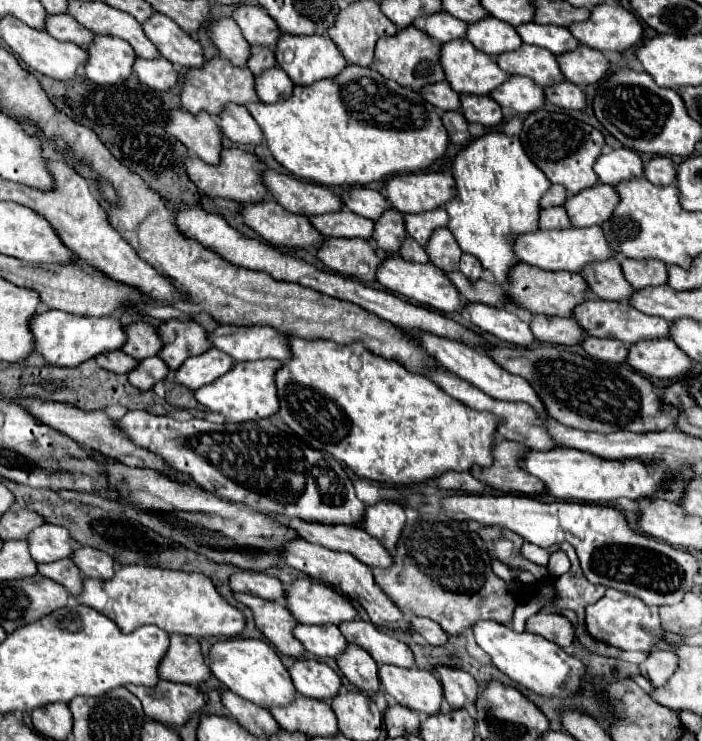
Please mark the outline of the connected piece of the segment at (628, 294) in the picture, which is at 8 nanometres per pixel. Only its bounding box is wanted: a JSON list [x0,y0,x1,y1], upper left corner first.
[582,258,634,302]

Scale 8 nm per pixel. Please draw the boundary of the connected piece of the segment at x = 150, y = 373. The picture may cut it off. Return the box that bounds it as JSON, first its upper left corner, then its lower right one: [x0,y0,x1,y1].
[128,356,170,390]

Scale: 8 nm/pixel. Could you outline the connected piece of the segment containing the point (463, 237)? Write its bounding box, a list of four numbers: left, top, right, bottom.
[446,132,550,286]

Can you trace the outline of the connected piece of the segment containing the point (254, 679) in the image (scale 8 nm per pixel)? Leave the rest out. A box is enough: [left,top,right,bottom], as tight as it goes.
[208,638,298,708]

